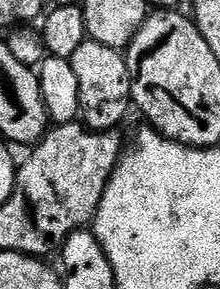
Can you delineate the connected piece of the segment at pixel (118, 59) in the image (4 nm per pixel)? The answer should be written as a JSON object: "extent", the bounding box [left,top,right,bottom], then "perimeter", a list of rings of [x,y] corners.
{"extent":[71,39,133,131],"perimeter":[[[86,39],[83,47],[75,51],[71,60],[75,67],[75,76],[79,78],[80,120],[88,128],[98,131],[116,130],[117,124],[128,115],[129,109],[131,113],[133,96],[133,78],[129,76],[124,52],[107,47],[98,41]]]}

